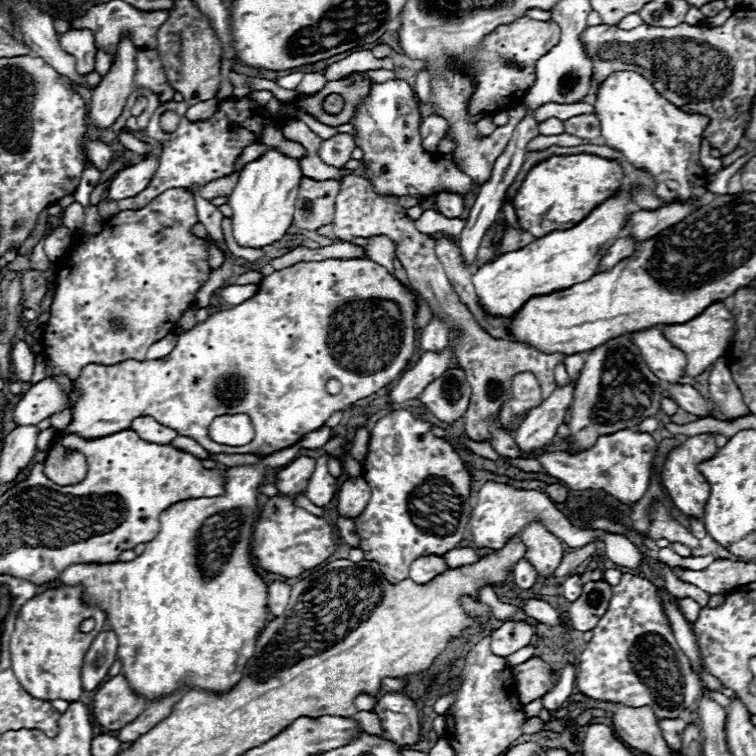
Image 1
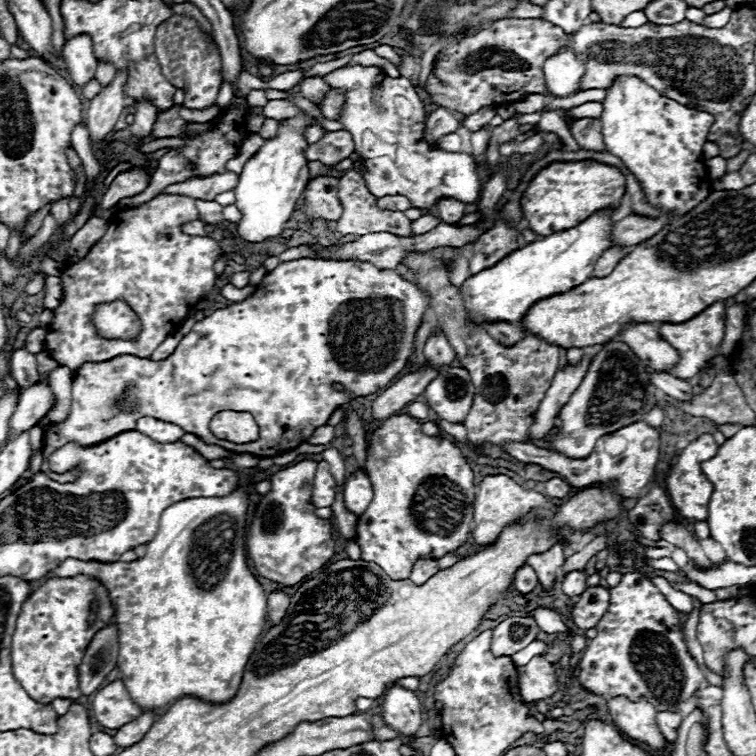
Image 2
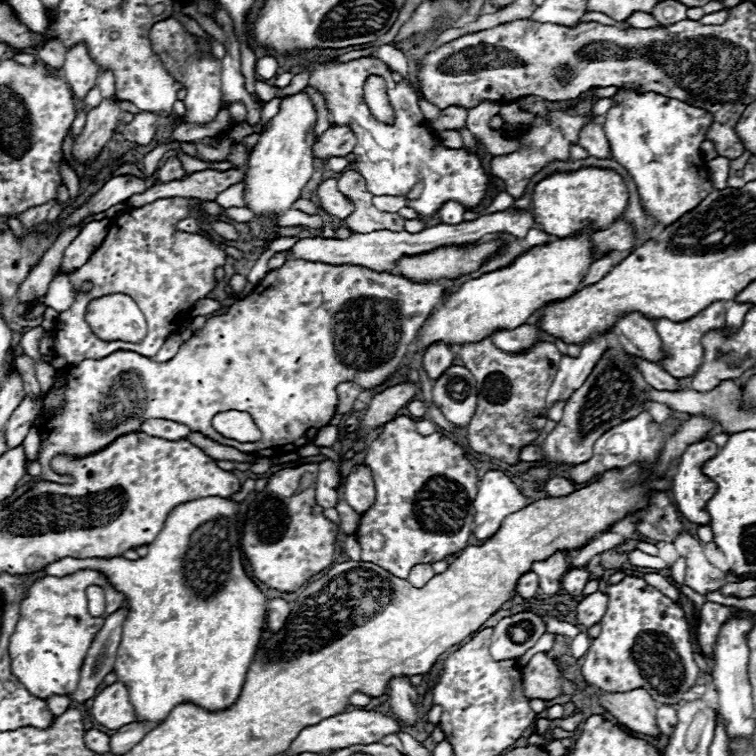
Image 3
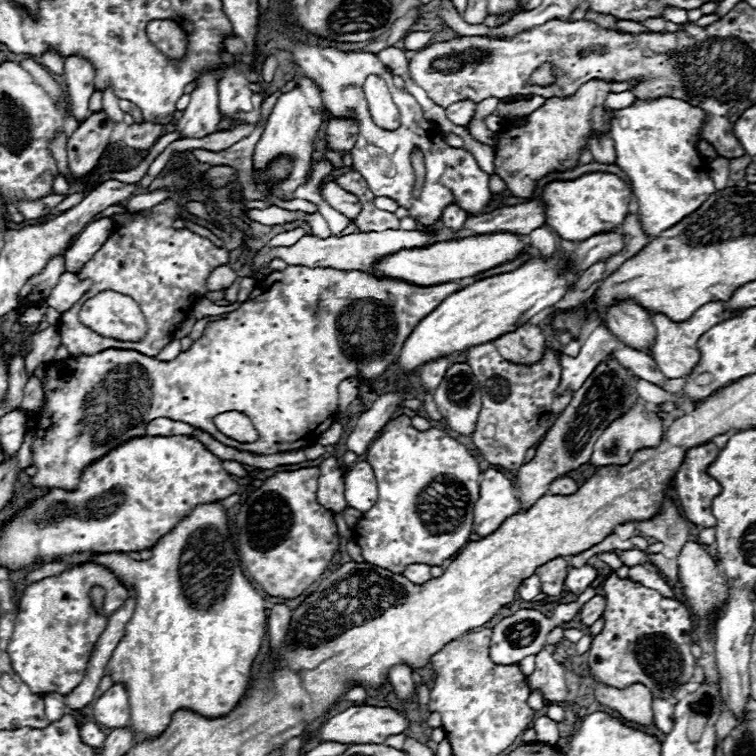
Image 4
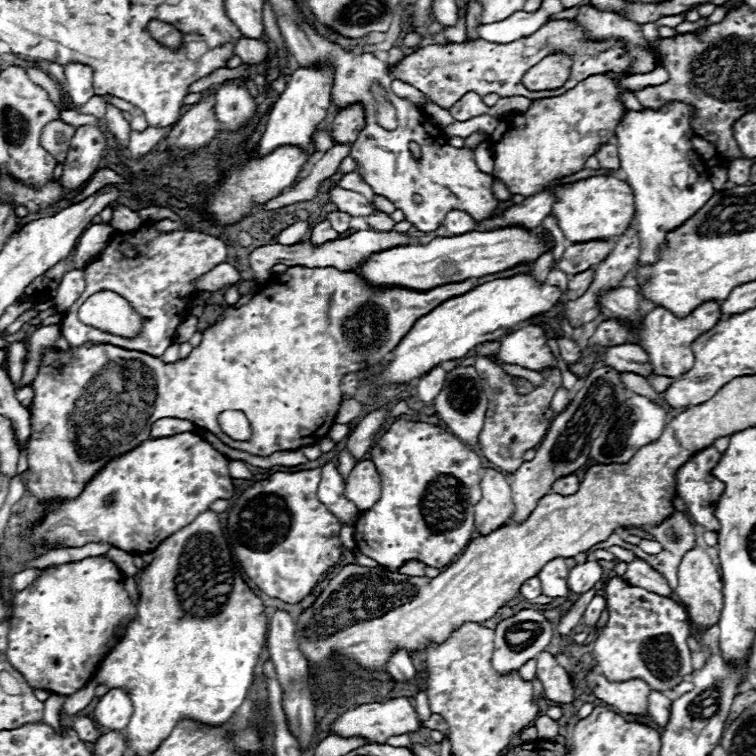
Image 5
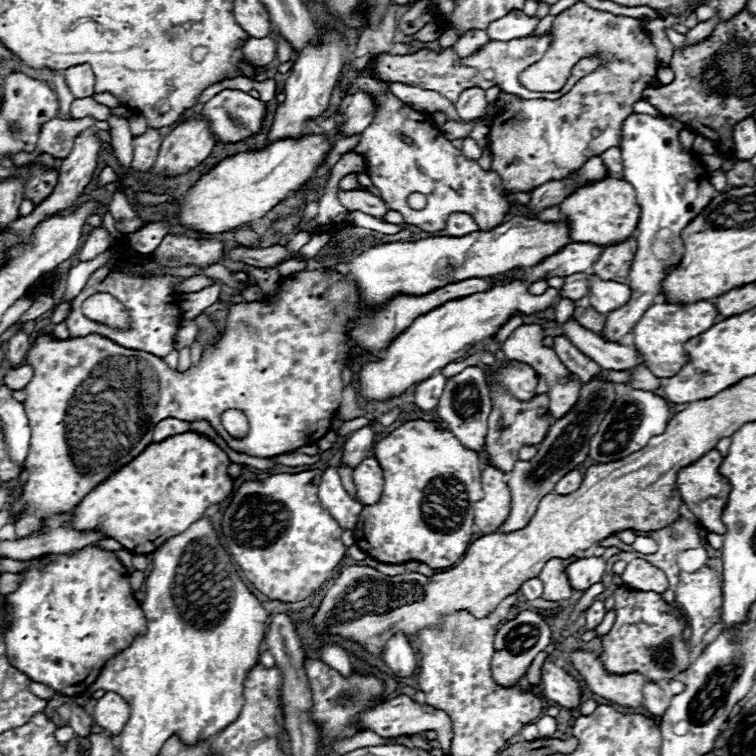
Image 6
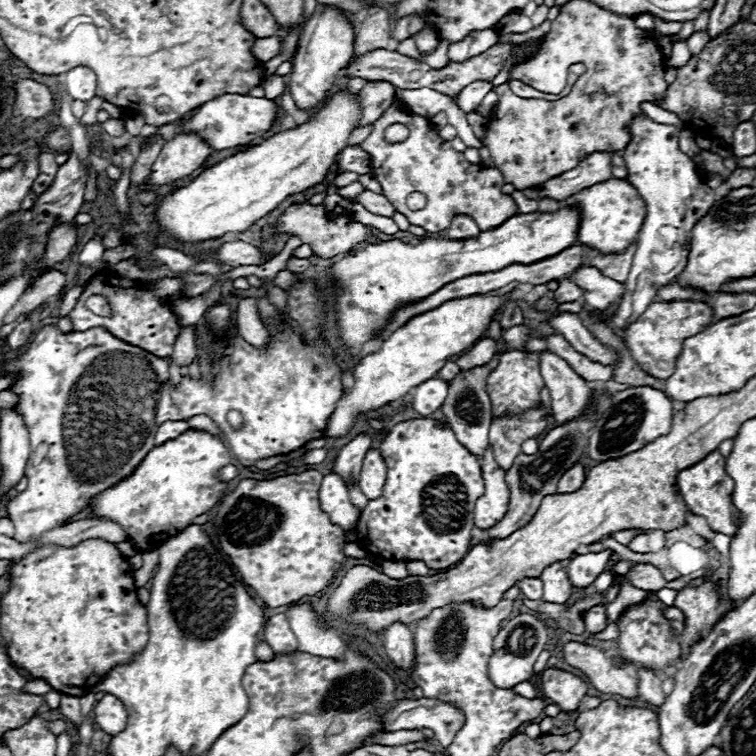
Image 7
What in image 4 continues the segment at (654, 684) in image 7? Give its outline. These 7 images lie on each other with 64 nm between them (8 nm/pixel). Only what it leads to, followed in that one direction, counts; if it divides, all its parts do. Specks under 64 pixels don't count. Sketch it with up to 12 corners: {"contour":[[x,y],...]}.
{"contour":[[664,698],[652,700],[654,724],[668,734],[674,704]]}

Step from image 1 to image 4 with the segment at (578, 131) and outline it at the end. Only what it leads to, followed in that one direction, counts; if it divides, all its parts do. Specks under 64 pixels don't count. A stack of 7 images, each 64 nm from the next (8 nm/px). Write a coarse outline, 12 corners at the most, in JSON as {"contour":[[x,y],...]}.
{"contour":[[604,134],[588,140],[596,162],[616,164],[614,142]]}

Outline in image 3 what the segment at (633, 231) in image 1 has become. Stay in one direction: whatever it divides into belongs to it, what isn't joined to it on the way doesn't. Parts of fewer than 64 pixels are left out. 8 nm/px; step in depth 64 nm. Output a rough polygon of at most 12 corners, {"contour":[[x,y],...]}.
{"contour":[[616,220],[590,240],[594,254],[632,248],[630,224]]}

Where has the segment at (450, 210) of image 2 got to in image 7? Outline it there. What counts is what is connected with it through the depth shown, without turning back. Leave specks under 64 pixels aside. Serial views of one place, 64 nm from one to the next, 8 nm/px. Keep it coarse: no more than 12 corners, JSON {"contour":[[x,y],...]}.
{"contour":[[470,216],[454,218],[446,228],[452,240],[466,240],[480,234]]}

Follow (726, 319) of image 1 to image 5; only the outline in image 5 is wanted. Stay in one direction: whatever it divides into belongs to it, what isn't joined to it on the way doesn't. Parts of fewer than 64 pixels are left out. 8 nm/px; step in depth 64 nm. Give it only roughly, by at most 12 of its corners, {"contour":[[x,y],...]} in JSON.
{"contour":[[704,302],[678,318],[656,306],[638,344],[654,374],[678,378],[694,364],[688,348],[722,312]]}

